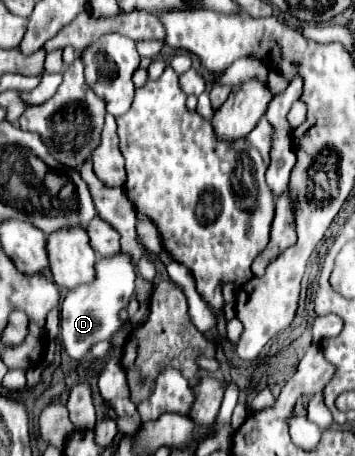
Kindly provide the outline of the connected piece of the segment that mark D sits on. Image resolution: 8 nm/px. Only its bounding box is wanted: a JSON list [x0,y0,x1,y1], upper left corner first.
[61,251,135,361]

